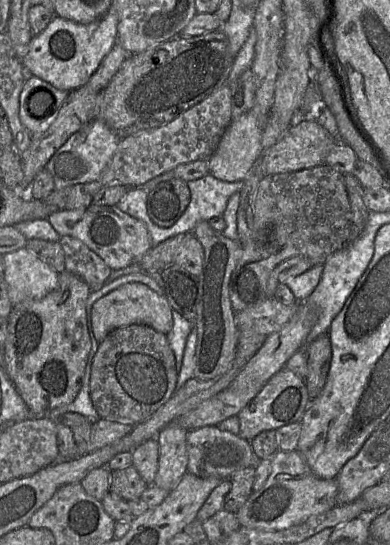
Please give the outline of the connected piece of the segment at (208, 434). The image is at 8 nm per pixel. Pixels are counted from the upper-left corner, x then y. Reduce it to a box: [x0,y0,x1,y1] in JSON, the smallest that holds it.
[186,426,258,480]

